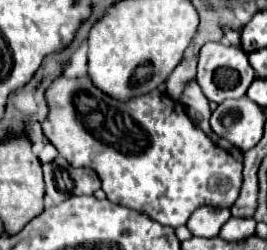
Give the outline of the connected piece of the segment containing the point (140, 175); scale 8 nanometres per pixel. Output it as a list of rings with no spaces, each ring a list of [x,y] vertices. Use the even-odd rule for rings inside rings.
[[[57,78],[47,90],[49,118],[45,120],[45,136],[59,150],[59,154],[75,168],[91,168],[103,182],[103,192],[113,204],[133,208],[147,214],[163,226],[183,226],[189,216],[205,206],[231,208],[239,198],[243,184],[243,164],[237,162],[227,150],[213,144],[213,140],[197,128],[187,116],[181,102],[169,98],[161,90],[135,98],[133,102],[117,102],[105,92],[97,90],[89,78]]]

